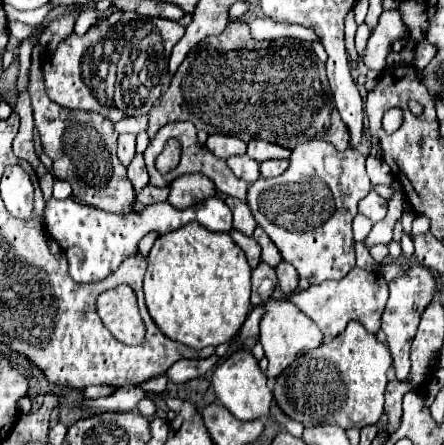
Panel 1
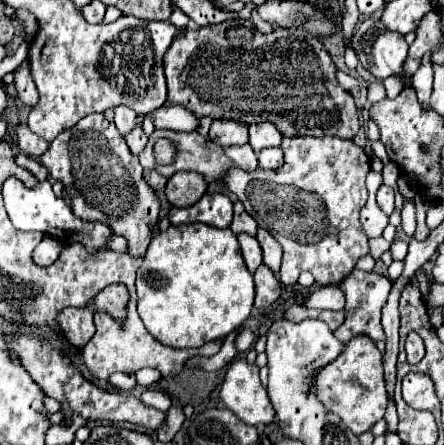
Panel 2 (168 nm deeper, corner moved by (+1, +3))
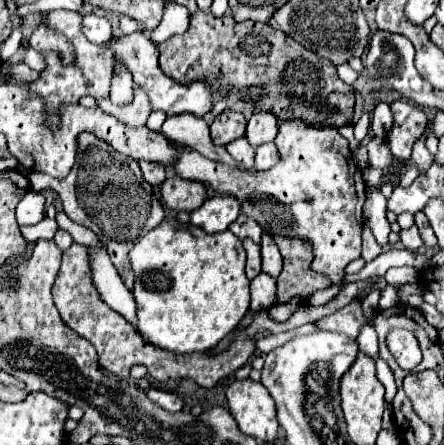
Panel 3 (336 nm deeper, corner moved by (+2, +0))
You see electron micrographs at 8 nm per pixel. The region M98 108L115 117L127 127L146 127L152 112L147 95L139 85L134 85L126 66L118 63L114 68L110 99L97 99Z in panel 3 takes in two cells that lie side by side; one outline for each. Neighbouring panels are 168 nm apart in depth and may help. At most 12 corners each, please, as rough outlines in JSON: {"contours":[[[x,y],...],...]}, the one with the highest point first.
{"contours":[[[122,63],[114,68],[110,88],[113,105],[134,99],[134,82]],[[139,85],[125,107],[97,99],[98,108],[127,127],[146,127],[152,112]]]}

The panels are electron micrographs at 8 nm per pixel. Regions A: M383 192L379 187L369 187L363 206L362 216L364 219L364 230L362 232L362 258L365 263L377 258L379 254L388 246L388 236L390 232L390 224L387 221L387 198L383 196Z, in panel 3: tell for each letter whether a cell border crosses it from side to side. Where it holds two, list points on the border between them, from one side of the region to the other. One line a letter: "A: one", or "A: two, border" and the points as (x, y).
A: two, border (365, 225), (374, 239), (384, 248)

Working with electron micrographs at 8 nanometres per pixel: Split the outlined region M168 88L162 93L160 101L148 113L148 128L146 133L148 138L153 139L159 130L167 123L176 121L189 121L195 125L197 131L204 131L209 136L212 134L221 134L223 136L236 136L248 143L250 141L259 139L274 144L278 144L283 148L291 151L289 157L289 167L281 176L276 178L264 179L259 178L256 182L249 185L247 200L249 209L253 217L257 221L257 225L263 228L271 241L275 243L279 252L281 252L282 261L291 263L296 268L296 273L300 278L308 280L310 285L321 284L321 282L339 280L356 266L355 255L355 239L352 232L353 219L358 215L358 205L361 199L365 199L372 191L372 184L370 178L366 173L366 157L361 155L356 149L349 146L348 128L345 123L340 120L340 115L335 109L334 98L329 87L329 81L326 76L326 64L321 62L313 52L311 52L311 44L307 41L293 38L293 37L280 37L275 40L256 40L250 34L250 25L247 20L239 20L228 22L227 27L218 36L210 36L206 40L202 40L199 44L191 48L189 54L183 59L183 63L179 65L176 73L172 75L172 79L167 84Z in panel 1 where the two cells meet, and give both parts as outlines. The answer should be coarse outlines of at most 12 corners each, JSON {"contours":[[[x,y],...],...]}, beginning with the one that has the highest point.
{"contours":[[[245,19],[191,48],[148,113],[294,150],[349,146],[326,64]],[[298,144],[249,209],[300,278],[356,266],[366,157]]]}

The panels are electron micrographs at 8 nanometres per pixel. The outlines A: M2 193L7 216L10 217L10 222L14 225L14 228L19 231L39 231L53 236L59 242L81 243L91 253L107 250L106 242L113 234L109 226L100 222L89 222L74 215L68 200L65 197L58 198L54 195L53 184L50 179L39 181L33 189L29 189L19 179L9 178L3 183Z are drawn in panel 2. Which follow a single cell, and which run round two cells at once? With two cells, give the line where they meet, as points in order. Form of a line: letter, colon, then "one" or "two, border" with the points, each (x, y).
A: one

